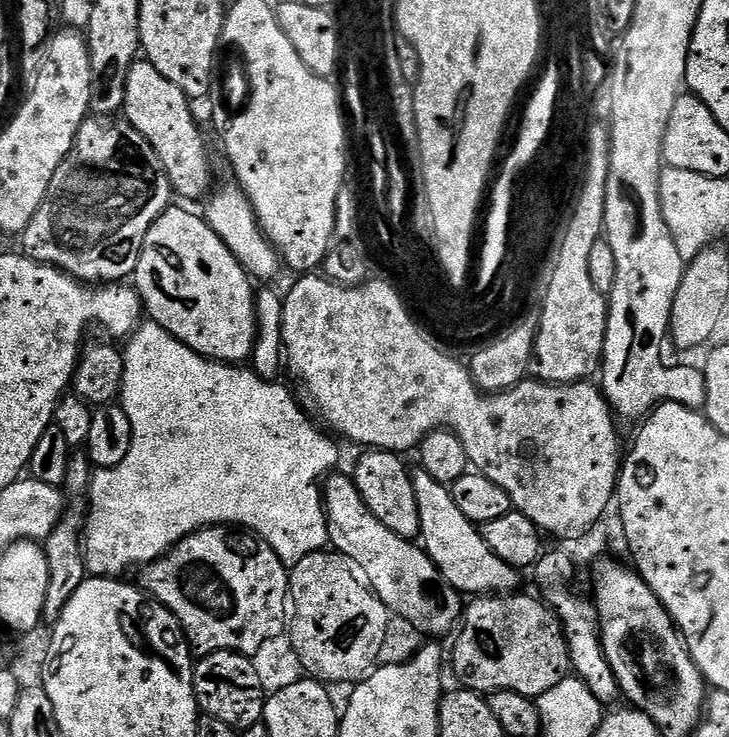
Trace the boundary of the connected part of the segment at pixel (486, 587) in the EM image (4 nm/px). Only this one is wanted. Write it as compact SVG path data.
M422 470L412 476L414 498L418 502L418 517L421 518L420 536L422 547L428 553L434 566L444 577L450 587L469 597L487 596L489 594L512 594L520 584L521 573L512 568L490 546L486 546L483 531L458 510L449 485L434 482L430 474Z

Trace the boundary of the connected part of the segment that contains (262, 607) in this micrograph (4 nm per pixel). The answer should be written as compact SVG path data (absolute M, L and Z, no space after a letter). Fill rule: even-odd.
M228 526L200 528L184 536L165 555L143 565L141 572L144 573L138 579L139 587L176 615L193 653L208 656L212 652L241 652L250 658L262 642L285 635L286 613L290 608L290 572L272 547L255 534Z

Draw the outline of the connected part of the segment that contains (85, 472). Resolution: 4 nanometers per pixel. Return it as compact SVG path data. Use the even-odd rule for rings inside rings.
M73 454L70 466L66 466L66 478L62 485L63 491L76 501L67 505L66 511L60 520L53 526L52 532L43 541L42 547L46 554L46 562L50 566L50 586L46 586L46 606L42 617L45 625L51 626L58 622L66 602L74 598L74 590L82 586L82 582L89 575L88 567L84 565L84 542L82 537L86 532L86 504L80 499L89 495L92 487L92 461L84 454Z

